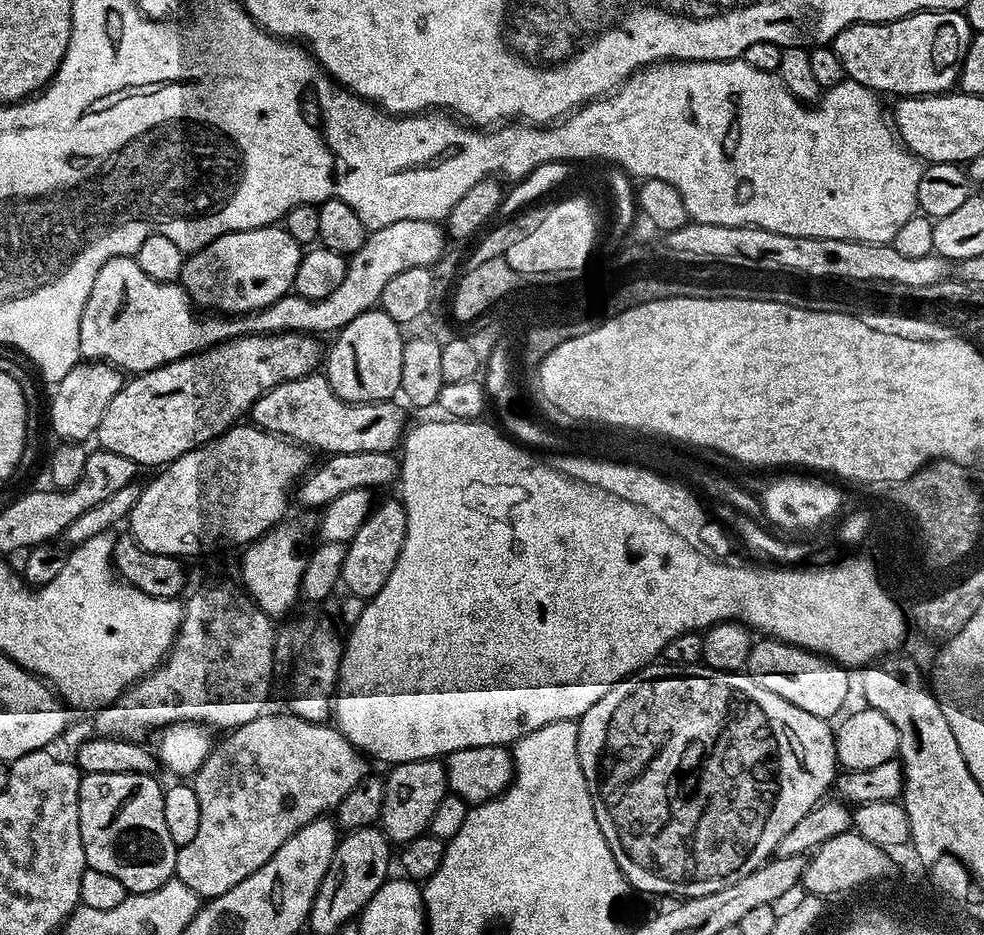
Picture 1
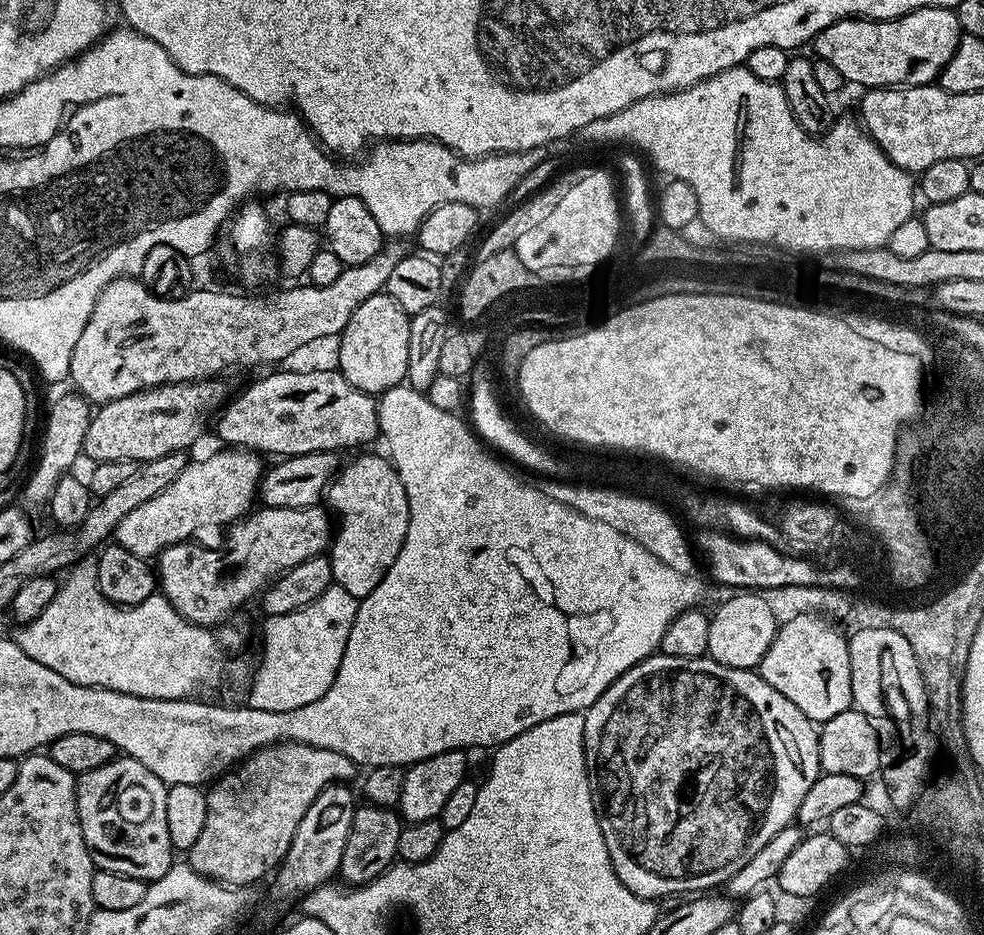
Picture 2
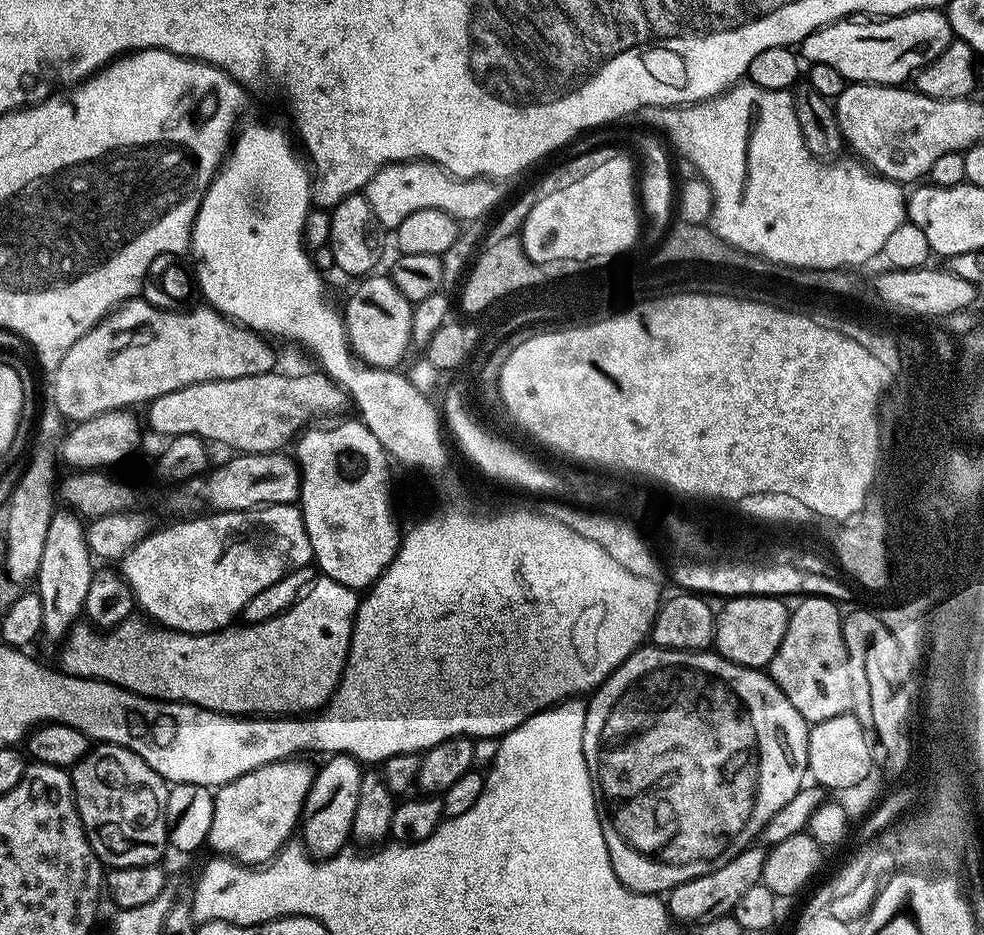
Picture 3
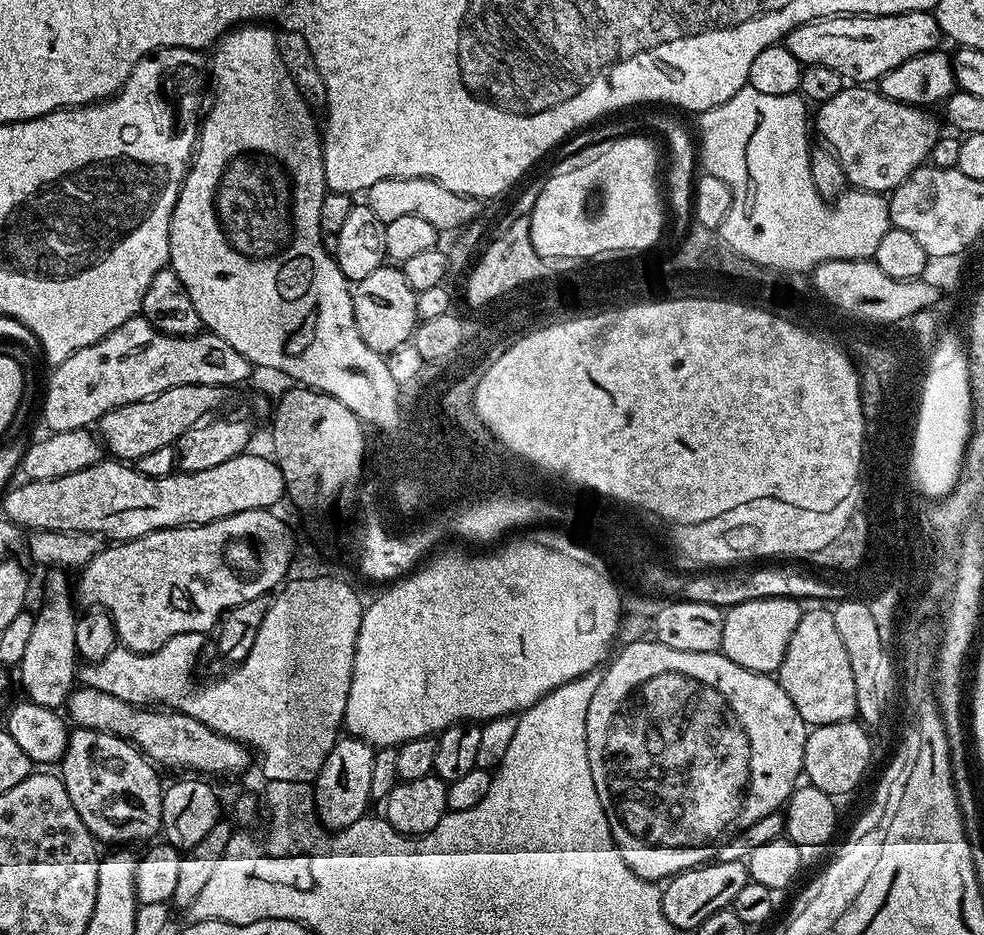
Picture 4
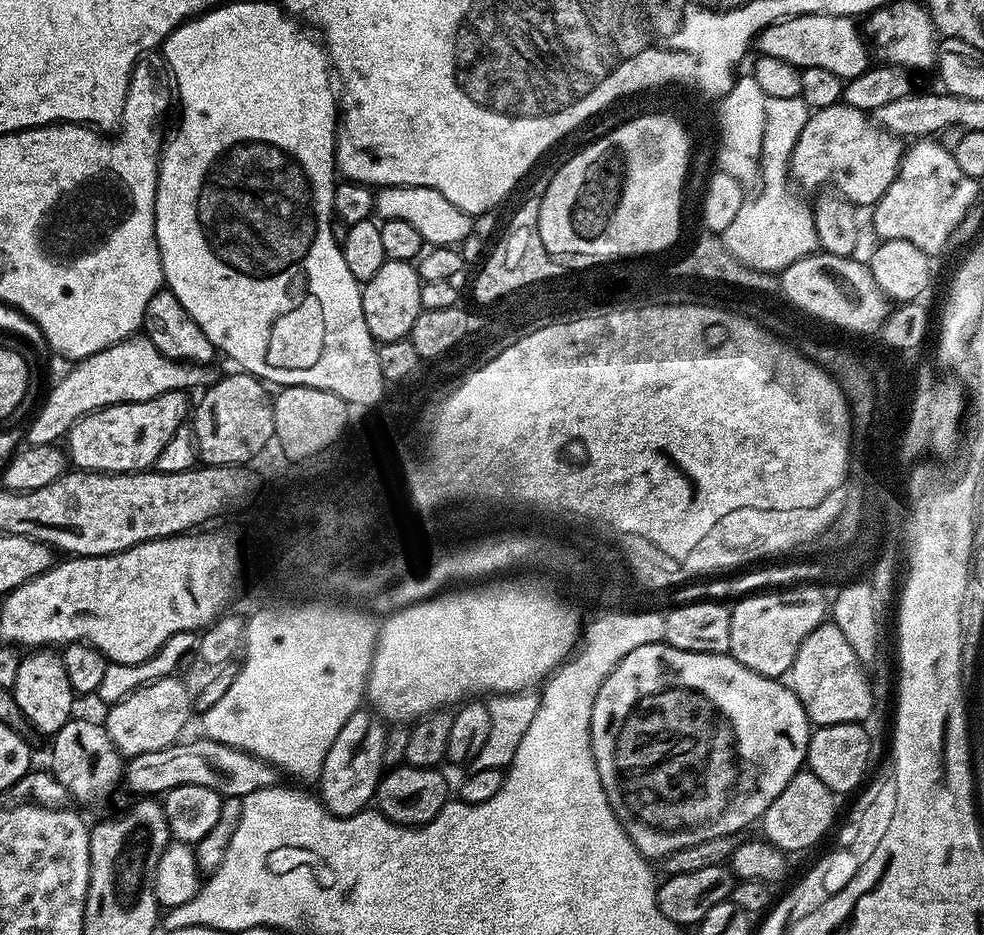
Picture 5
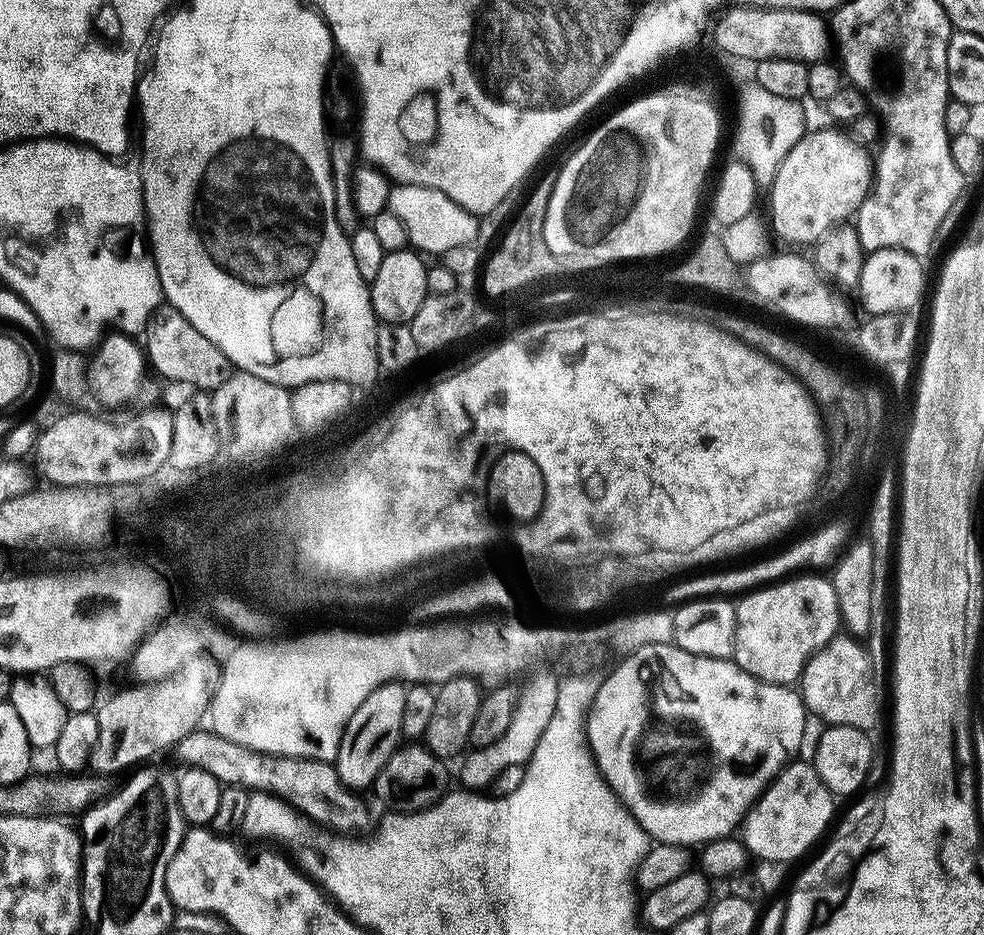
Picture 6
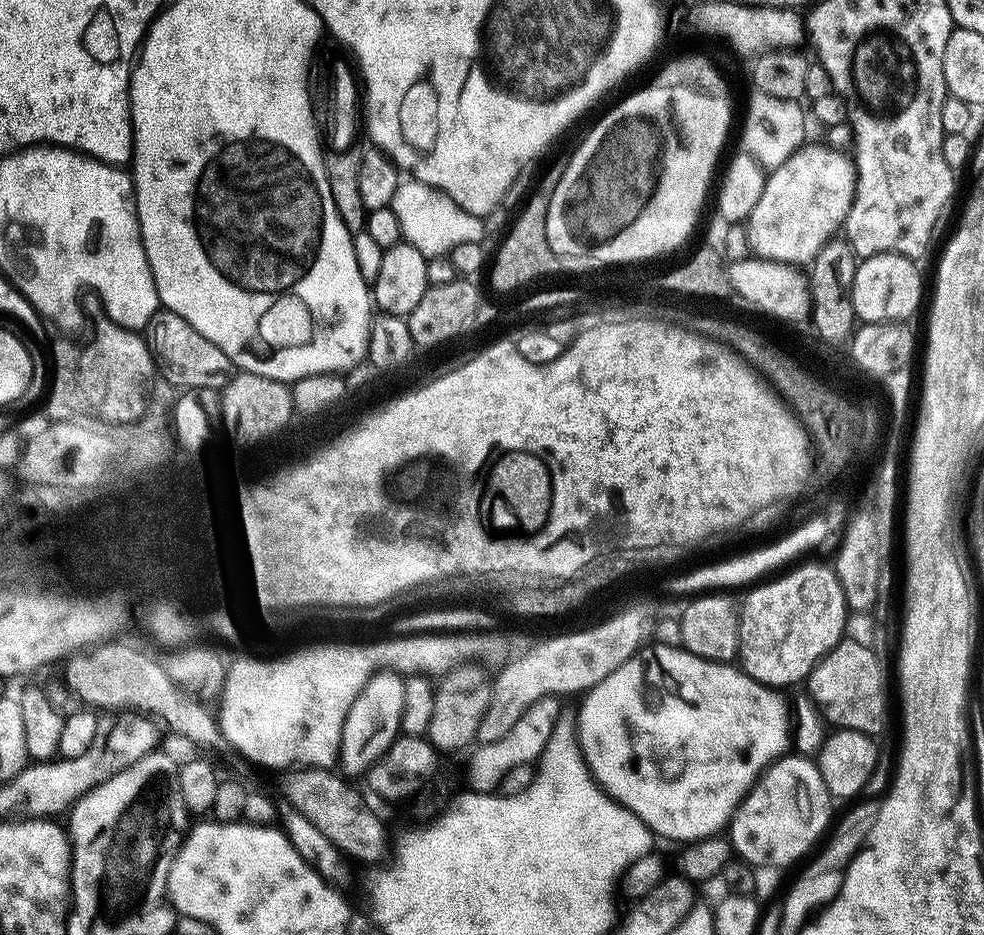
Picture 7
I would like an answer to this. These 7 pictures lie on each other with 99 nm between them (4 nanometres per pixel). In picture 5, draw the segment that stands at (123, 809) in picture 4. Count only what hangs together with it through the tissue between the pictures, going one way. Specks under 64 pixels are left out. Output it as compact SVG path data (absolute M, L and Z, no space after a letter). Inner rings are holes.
M73 718L51 737L52 765L50 771L57 782L73 796L84 800L103 790L122 776L122 755L107 736L103 723Z

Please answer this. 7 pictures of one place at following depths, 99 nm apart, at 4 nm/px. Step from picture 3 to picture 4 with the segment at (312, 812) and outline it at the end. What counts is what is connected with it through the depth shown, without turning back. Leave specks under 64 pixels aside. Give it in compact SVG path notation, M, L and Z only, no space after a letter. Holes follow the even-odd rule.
M350 735L337 739L336 745L328 751L326 762L314 781L316 815L325 829L339 830L354 826L354 822L358 822L358 818L369 811L368 804L372 800L370 778L375 757L376 752L371 744Z

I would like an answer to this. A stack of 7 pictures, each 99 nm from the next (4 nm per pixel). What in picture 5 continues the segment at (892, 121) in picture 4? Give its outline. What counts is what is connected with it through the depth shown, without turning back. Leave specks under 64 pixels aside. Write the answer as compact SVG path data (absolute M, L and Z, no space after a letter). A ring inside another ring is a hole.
M841 102L815 109L809 115L792 151L790 176L804 188L831 186L855 206L874 206L894 182L905 151L901 137L881 128L869 113Z

